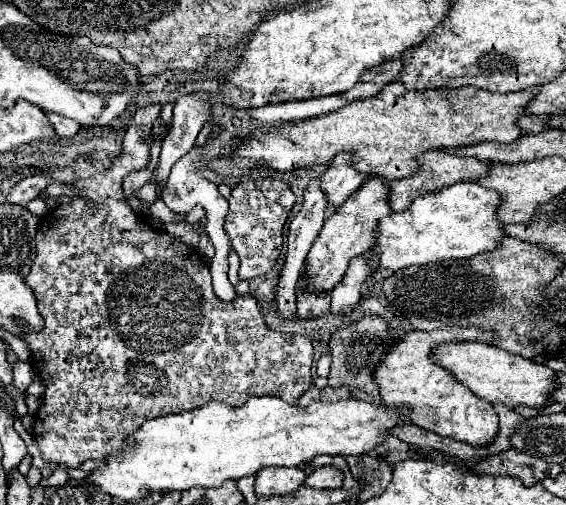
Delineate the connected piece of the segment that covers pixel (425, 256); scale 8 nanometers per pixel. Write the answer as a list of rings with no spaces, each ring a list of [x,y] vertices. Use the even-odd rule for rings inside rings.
[[[459,182],[417,196],[407,210],[391,212],[377,224],[377,240],[373,252],[373,272],[399,270],[413,264],[429,264],[449,258],[471,258],[499,246],[505,236],[503,224],[497,220],[497,206],[501,198],[497,192],[479,184]]]

